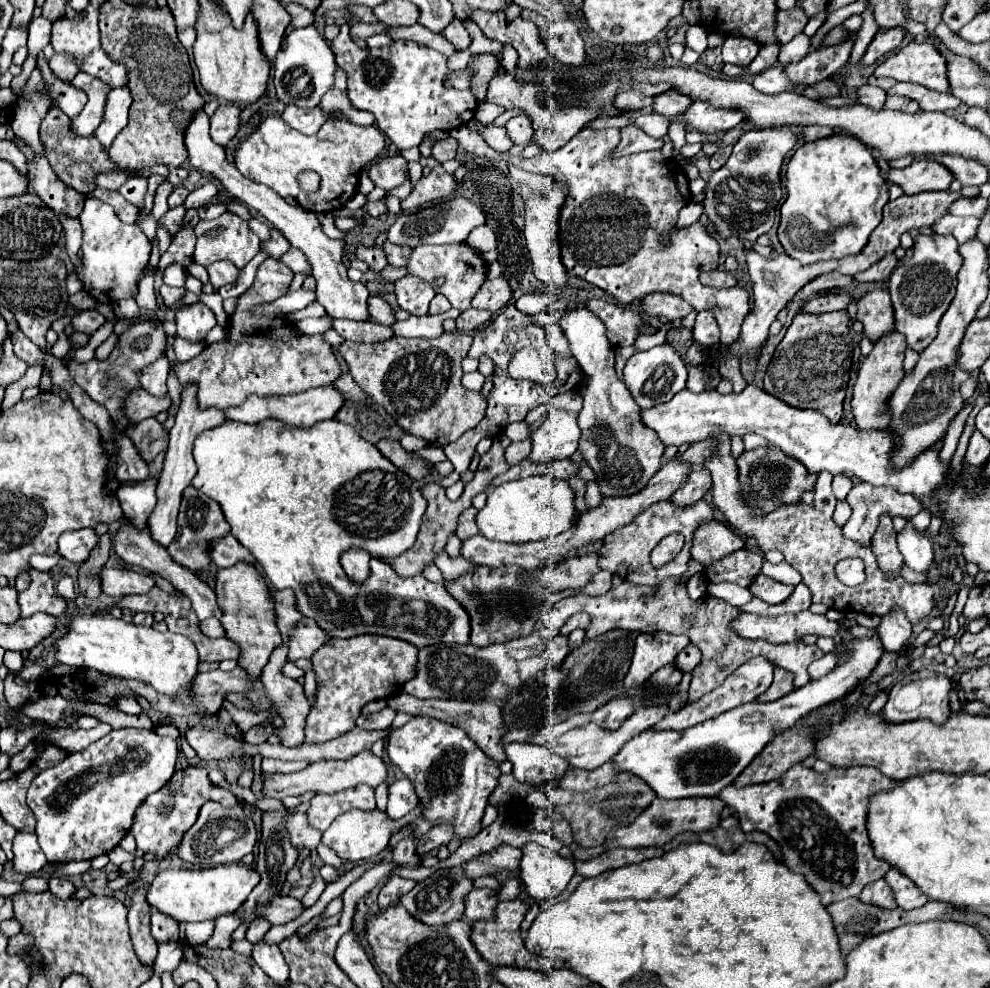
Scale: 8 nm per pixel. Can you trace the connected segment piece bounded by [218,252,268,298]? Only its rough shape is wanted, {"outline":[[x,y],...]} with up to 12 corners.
{"outline":[[260,252],[260,258],[240,270],[240,278],[234,284],[220,288],[222,298],[240,296],[252,286],[256,268],[268,256]]}

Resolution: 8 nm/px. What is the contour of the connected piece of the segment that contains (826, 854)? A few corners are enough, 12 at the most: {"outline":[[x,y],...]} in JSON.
{"outline":[[872,766],[780,780],[720,800],[762,830],[822,904],[858,896],[890,864],[868,804]]}

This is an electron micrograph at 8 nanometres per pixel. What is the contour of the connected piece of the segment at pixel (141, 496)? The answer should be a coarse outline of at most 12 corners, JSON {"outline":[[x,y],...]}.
{"outline":[[156,476],[120,484],[116,498],[134,528],[148,528]]}

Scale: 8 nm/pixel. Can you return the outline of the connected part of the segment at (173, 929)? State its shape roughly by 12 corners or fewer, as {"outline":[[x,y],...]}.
{"outline":[[152,910],[152,936],[158,942],[178,940],[178,922]]}

